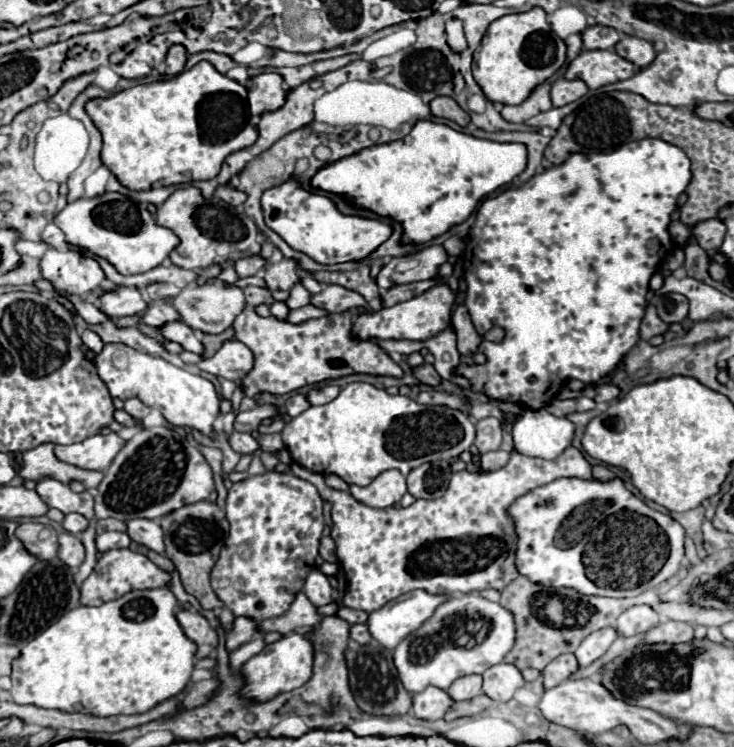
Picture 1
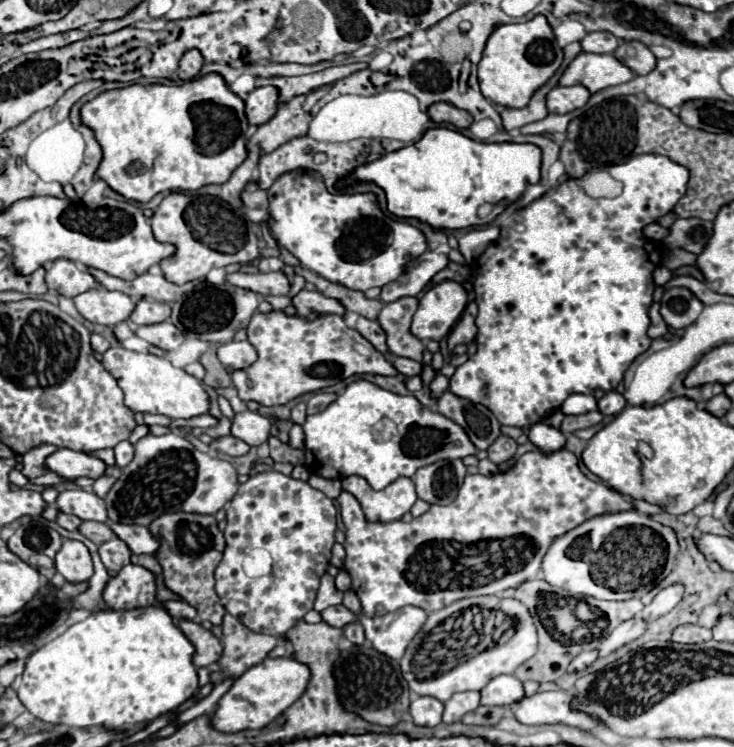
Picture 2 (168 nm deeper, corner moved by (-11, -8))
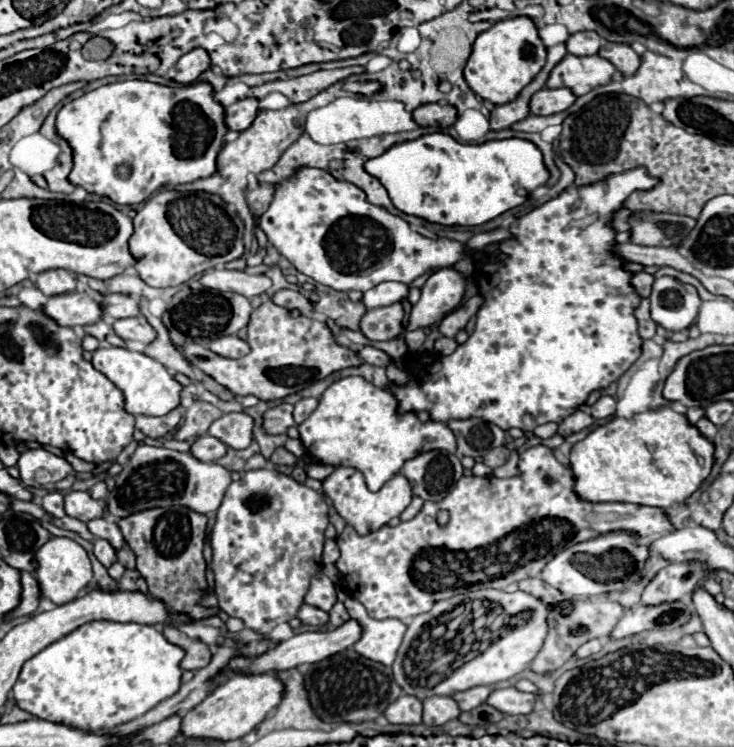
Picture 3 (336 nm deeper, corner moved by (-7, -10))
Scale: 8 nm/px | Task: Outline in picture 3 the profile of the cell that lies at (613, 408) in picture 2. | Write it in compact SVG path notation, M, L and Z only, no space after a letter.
M602 395L592 407L590 407L590 413L594 419L604 419L604 417L610 417L616 413L616 399L610 397L610 395Z

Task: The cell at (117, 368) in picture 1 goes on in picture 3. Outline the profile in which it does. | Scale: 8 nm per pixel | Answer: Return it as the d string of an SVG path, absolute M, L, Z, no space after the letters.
M100 347L94 351L92 365L124 393L124 407L132 415L166 415L180 405L180 393L184 387L162 363L148 355L120 347Z

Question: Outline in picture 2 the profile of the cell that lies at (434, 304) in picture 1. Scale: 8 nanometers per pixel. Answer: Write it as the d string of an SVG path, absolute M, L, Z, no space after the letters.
M442 281L428 289L418 301L412 333L418 339L440 341L450 333L466 307L466 291L456 281Z

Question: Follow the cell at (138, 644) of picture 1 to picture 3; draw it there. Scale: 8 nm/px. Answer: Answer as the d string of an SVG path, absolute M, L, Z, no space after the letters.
M90 621L74 629L70 635L54 641L44 651L28 659L12 689L16 705L44 721L68 725L80 731L108 731L120 723L132 721L160 701L172 697L182 683L180 661L184 649L172 645L154 625L144 623L116 623L116 621Z

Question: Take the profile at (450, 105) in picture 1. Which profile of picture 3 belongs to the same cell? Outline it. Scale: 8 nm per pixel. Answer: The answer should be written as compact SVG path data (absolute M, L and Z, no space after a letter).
M426 103L420 105L414 113L414 119L422 125L422 127L452 127L458 119L458 111L456 107L452 107L450 103Z

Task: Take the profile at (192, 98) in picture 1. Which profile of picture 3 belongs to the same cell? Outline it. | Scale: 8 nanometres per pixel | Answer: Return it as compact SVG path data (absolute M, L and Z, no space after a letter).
M142 79L110 83L68 101L56 117L56 129L74 149L74 169L68 179L90 193L110 197L118 205L142 203L162 185L192 183L218 173L218 153L224 147L224 135L230 131L224 107L214 99L210 83L166 87Z

